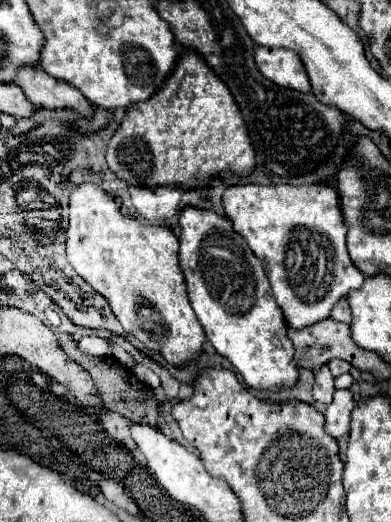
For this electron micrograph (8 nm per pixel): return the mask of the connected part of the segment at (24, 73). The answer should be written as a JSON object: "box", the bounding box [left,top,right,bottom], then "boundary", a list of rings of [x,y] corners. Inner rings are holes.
{"box":[16,68,92,118],"boundary":[[[20,68],[16,82],[18,86],[24,88],[24,94],[32,104],[36,104],[36,108],[48,110],[70,108],[84,118],[92,118],[92,106],[78,88],[70,86],[64,80],[48,76],[40,68]]]}

